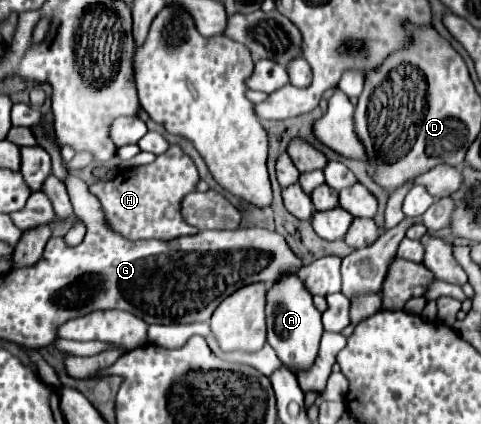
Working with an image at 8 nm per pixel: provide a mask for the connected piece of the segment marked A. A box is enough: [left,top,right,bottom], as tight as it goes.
[266,271,324,369]

